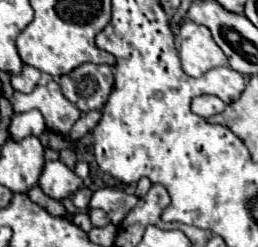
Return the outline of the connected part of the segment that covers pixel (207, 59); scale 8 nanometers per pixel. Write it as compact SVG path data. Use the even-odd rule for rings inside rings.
M192 20L182 22L176 41L182 70L192 78L202 76L216 66L228 66L228 58L212 40L208 28Z

